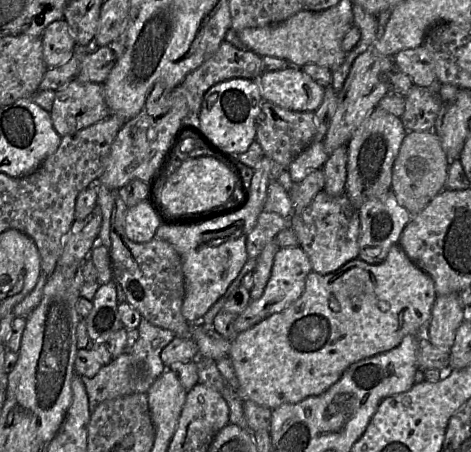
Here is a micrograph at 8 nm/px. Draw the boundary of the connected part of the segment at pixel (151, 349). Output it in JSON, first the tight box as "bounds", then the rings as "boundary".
{"bounds":[81,318,175,415],"boundary":[[[142,318],[139,338],[130,349],[126,349],[109,364],[101,367],[94,377],[81,377],[89,399],[90,415],[105,400],[135,393],[147,393],[152,384],[162,375],[166,366],[161,359],[162,350],[175,338],[171,330],[157,327]]]}

